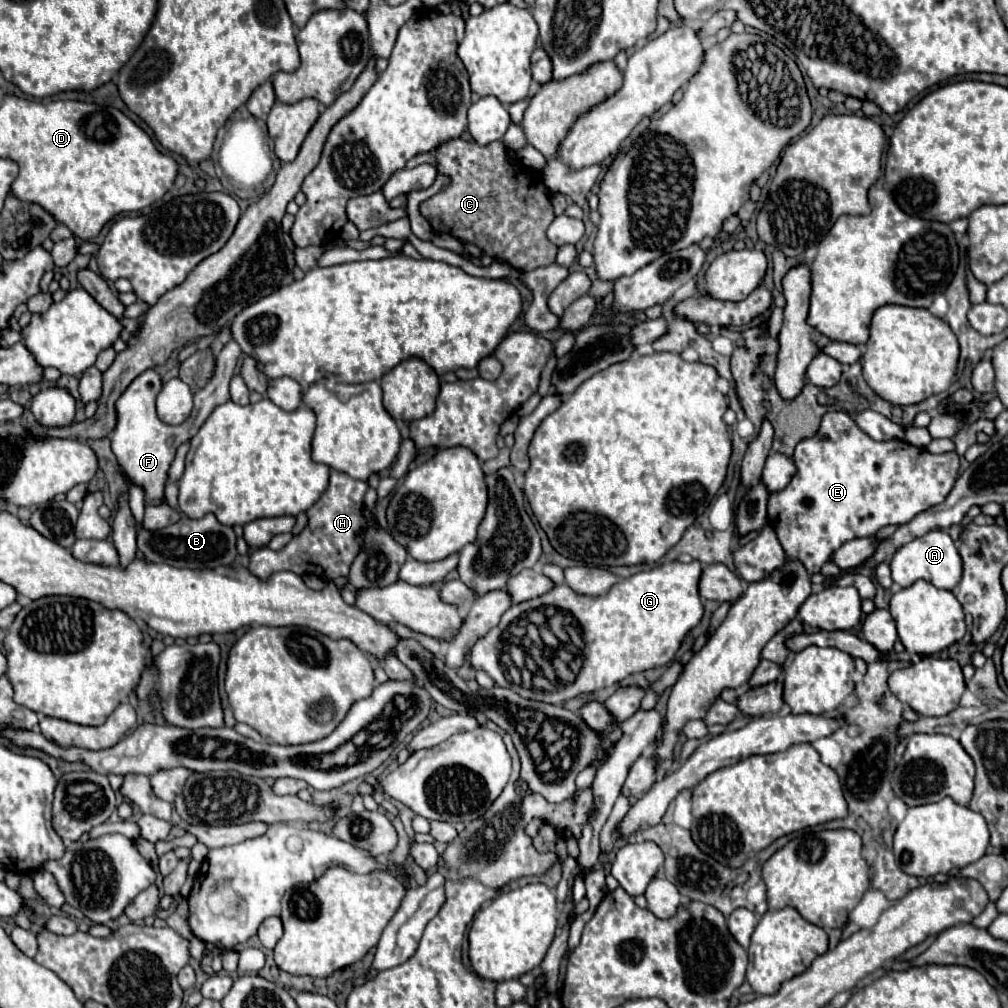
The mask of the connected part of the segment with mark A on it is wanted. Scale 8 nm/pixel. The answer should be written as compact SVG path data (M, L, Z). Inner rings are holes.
M935 529L923 537L909 541L907 545L895 551L891 559L891 575L893 575L893 581L901 587L909 587L919 579L925 579L939 589L953 589L961 579L961 557L949 533L943 529Z

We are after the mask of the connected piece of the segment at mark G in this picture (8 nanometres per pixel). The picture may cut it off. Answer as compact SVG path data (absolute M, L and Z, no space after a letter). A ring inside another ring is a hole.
M663 563L649 571L639 571L619 583L615 583L607 595L593 597L593 595L581 595L575 593L569 585L555 585L549 593L511 605L499 625L495 625L487 635L479 637L477 643L471 647L467 661L475 669L483 669L499 687L507 687L517 691L521 697L535 699L541 703L559 705L575 697L587 697L593 695L599 689L611 687L619 681L623 681L627 675L641 673L655 667L665 667L677 653L683 637L699 623L703 617L703 605L699 599L699 575L701 575L701 563ZM543 603L555 603L557 609L571 613L579 627L581 627L581 639L583 639L583 651L581 649L563 649L557 647L557 657L551 657L553 665L557 667L557 673L553 673L553 681L549 689L525 689L515 687L513 683L507 683L505 672L500 664L499 644L502 633L515 620L531 607L539 609Z

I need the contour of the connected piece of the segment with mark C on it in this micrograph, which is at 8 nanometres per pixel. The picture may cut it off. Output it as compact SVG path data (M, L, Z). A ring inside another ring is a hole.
M459 137L439 145L435 157L439 171L449 175L451 183L421 203L421 215L433 231L449 233L465 245L477 245L485 255L505 261L519 271L533 271L555 263L557 247L545 235L547 223L555 215L541 173L525 167L519 169L517 163L511 163L503 141L481 147Z

